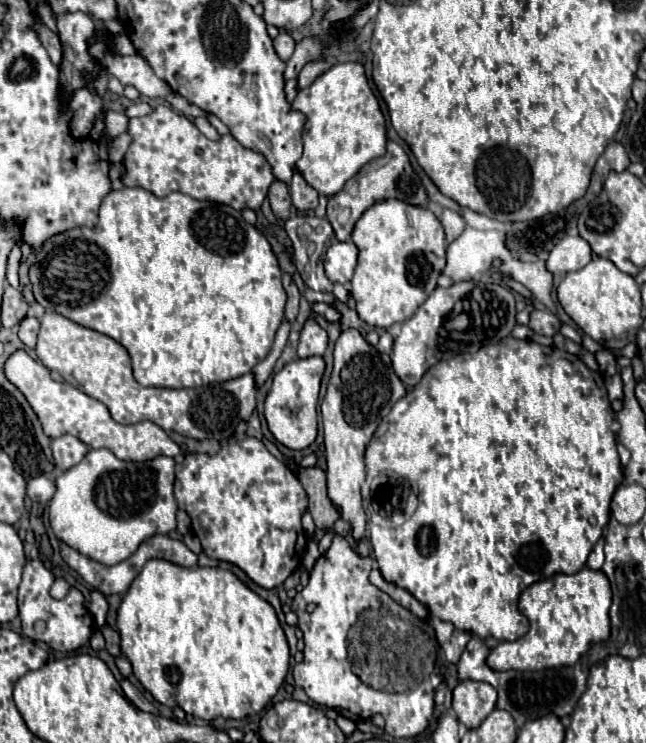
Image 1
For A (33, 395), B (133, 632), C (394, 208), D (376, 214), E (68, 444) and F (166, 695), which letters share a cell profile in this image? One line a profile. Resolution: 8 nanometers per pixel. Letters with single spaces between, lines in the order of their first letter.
A
B F
C D
E

